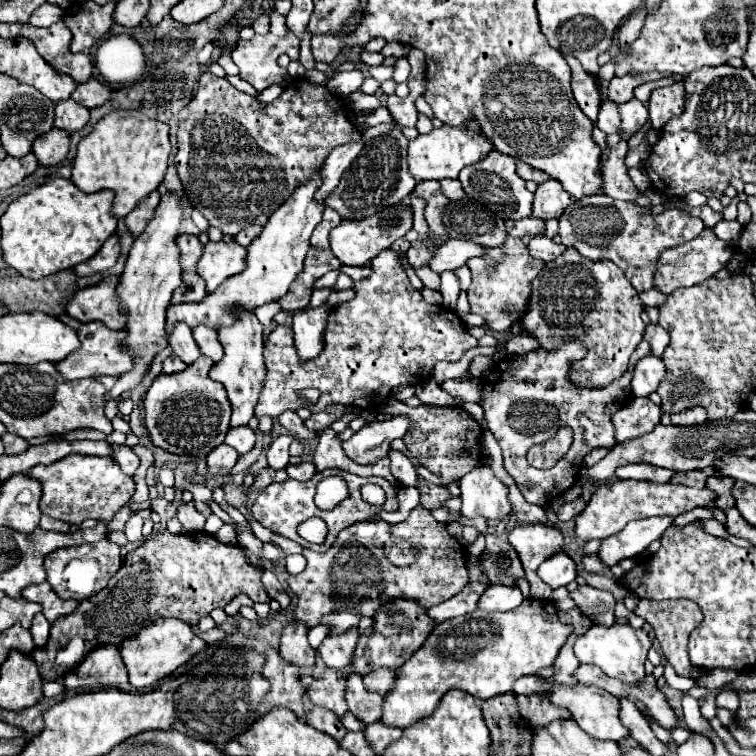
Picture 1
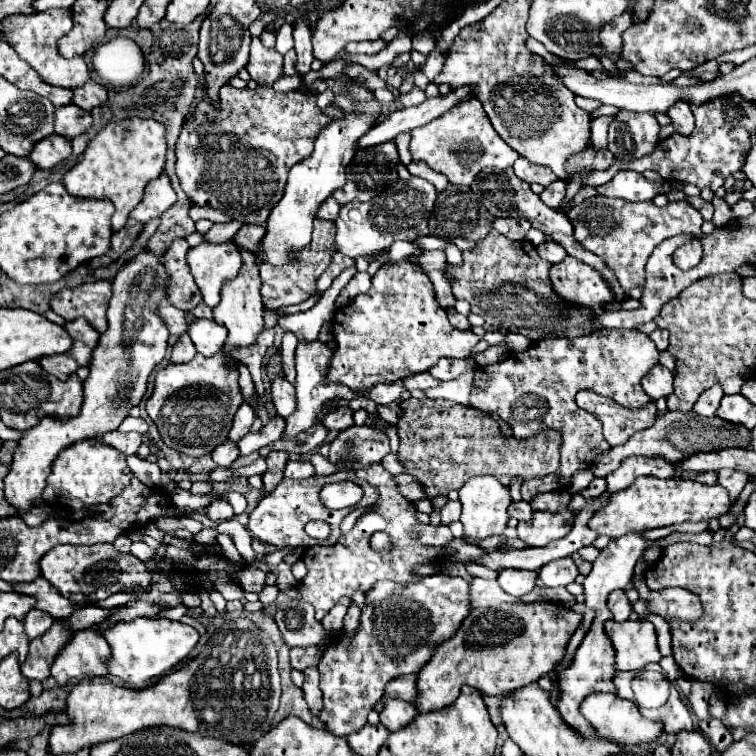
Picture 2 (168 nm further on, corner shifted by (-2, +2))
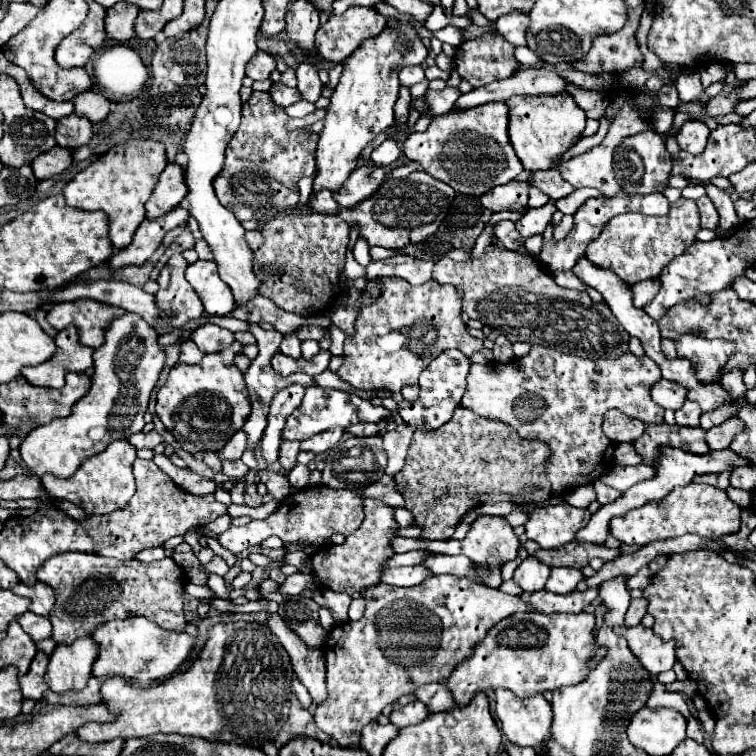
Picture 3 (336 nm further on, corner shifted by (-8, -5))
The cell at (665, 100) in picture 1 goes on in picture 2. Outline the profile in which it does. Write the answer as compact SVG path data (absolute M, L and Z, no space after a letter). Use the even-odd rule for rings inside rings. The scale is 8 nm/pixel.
M684 102L674 104L668 110L668 116L672 118L672 124L674 124L674 128L676 128L678 134L690 136L690 132L694 130L694 114L692 114L692 110L690 110L688 104L684 104Z

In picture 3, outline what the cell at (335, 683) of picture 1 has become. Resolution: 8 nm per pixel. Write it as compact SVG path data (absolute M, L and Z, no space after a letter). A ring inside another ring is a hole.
M436 575L414 587L394 587L386 583L368 587L364 617L358 621L338 623L324 645L328 699L316 707L314 721L318 729L328 733L340 747L358 747L360 731L368 723L376 721L386 705L412 693L418 685L444 681L448 673L452 673L452 667L472 655L472 645L482 641L484 633L496 625L496 621L520 611L524 613L532 609L514 595L454 575Z

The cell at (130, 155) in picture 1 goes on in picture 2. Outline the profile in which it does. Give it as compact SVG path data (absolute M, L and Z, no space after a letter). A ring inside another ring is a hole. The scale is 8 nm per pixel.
M130 118L112 122L102 128L88 144L80 162L66 172L64 186L76 198L106 198L116 206L112 214L112 230L118 232L126 226L128 214L144 196L144 188L152 178L164 172L166 156L166 126L156 120Z

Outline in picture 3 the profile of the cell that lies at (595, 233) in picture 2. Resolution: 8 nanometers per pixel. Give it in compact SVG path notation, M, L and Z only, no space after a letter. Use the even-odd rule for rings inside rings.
M680 197L676 203L672 203L670 213L662 217L650 217L642 213L622 213L612 217L604 225L600 237L586 247L586 257L594 265L616 271L624 281L628 281L628 285L634 285L638 281L658 277L662 267L668 265L672 257L684 253L684 249L696 241L700 229L696 201Z

